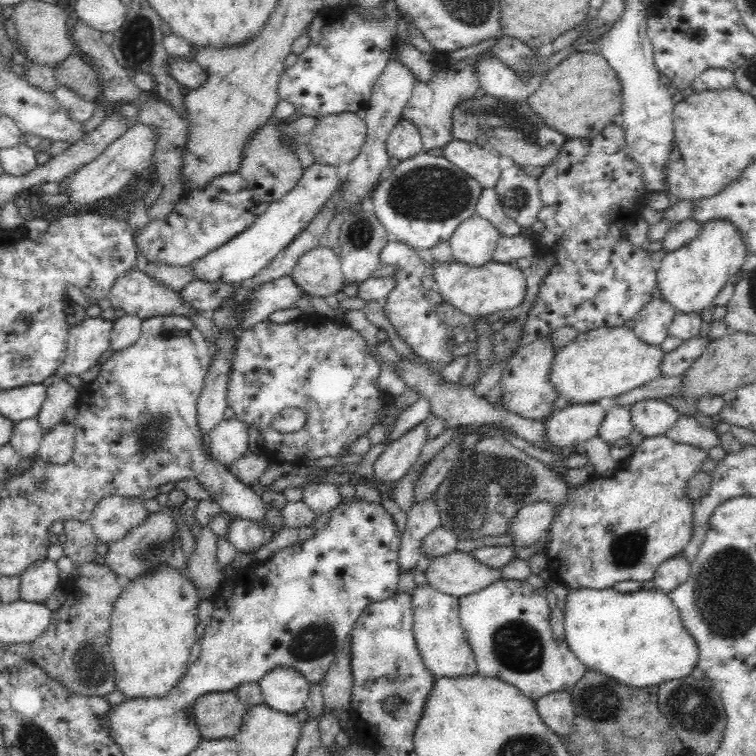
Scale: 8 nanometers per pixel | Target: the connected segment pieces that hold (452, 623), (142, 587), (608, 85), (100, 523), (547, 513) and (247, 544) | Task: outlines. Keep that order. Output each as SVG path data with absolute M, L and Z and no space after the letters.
M428 583L416 585L411 592L413 633L425 668L434 676L474 676L478 674L475 654L461 628L458 597L432 588Z
M162 565L154 574L134 578L130 588L118 596L111 616L109 649L113 654L115 689L127 699L162 698L176 688L176 684L187 676L190 651L196 634L196 607L198 590L193 582L186 581L175 567Z
M579 51L546 72L526 101L550 128L566 137L588 138L618 118L622 108L621 84L614 69L602 56Z
M108 496L94 506L89 523L99 543L122 540L148 514L140 497Z
M534 501L520 507L516 514L509 520L506 535L510 536L510 548L515 552L516 556L524 547L538 545L545 536L550 526L550 521L555 513L555 507L548 501Z
M230 518L225 539L238 551L248 552L266 544L273 534L268 523L266 527L260 527L251 520Z

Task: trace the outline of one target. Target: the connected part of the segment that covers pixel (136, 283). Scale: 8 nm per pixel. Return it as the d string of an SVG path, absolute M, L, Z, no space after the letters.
M132 268L122 273L111 286L108 298L114 308L140 315L142 320L156 315L184 315L197 312L182 304L180 295L152 280L145 271Z

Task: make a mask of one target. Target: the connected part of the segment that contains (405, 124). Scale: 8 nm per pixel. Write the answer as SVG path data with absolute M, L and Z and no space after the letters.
M401 119L390 131L390 136L386 141L386 150L388 156L396 160L414 158L424 151L422 135L412 122Z

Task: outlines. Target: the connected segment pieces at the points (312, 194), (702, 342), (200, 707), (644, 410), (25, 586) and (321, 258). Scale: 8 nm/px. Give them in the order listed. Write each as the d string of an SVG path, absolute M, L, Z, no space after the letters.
M313 163L306 168L300 180L279 201L269 203L268 209L258 216L250 226L239 232L221 247L207 252L189 264L196 280L204 282L226 282L238 284L254 278L299 232L310 219L324 208L325 200L335 191L339 183L336 167Z
M692 337L685 340L676 349L664 353L660 365L661 376L674 378L674 376L683 375L690 363L695 358L698 358L698 355L704 350L708 342L710 342L709 339Z
M231 691L212 692L193 704L193 716L202 739L232 737L240 730L247 706Z
M644 399L630 406L633 430L644 437L665 434L678 418L678 410L662 399Z
M37 560L19 574L18 596L28 602L44 603L60 580L55 561Z
M319 246L299 256L288 275L311 297L336 295L345 278L339 256L331 248Z

